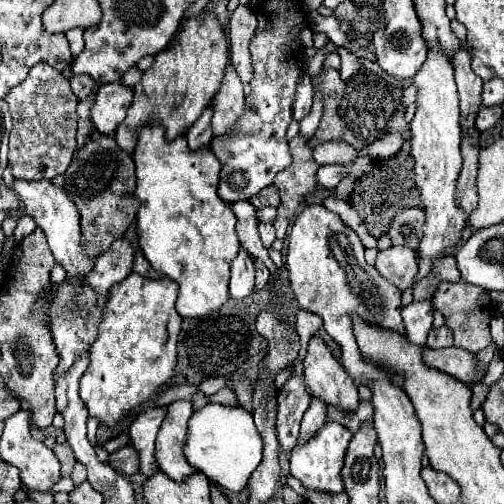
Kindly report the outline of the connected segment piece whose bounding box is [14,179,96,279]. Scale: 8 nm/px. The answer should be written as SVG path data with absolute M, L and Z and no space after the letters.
M40 179L40 181L16 181L14 183L14 193L22 199L22 209L38 223L38 227L44 231L50 251L56 259L66 269L68 279L84 279L92 269L94 269L94 257L88 257L82 251L82 229L80 229L80 213L74 205L74 201L64 193L62 187L54 185L50 179Z

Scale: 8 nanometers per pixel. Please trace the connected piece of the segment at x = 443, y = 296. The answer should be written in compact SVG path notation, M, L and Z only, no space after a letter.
M442 281L438 285L434 297L432 297L432 305L434 305L434 309L438 309L444 315L446 325L454 333L454 345L456 347L466 349L470 353L478 353L488 343L492 343L488 323L490 323L490 315L492 315L494 307L492 307L492 301L484 289L478 289L476 285L470 285L464 281L460 281L460 283Z

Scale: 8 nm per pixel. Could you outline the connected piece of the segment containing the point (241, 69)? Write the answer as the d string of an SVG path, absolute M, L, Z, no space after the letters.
M238 5L236 11L230 15L230 55L232 65L238 71L242 83L252 79L252 63L250 63L250 39L256 29L256 17L246 5Z

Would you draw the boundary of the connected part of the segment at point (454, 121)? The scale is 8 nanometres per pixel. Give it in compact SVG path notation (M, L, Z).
M428 49L428 59L424 61L412 83L416 87L416 115L410 123L410 141L416 169L416 185L422 193L426 213L424 237L420 241L418 257L436 259L446 251L446 247L460 241L464 229L464 213L454 203L456 179L460 175L462 157L458 127L458 91L448 55L440 53L440 49Z

